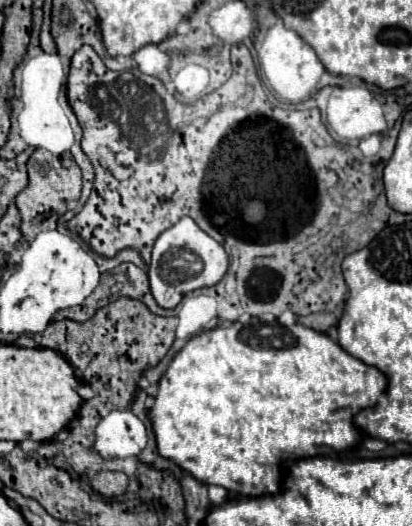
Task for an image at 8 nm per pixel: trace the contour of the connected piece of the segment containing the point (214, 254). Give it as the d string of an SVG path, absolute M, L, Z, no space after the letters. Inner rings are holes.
M184 216L174 226L166 228L154 242L152 262L148 266L150 292L158 306L166 310L176 308L188 292L204 286L216 286L224 278L226 270L228 270L226 250L206 232L202 232L192 218Z

